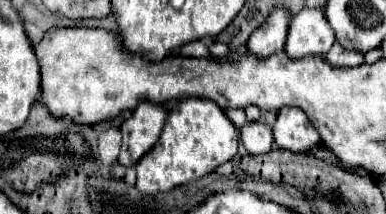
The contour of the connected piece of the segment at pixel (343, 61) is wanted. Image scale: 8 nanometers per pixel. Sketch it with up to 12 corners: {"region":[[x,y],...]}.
{"region":[[337,43],[321,57],[333,67],[363,63],[363,53],[349,53]]}

